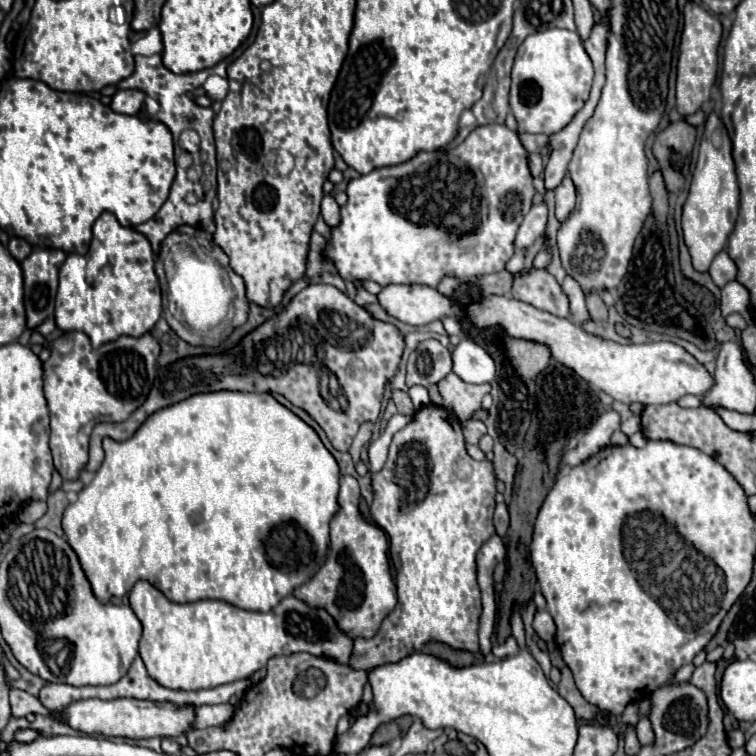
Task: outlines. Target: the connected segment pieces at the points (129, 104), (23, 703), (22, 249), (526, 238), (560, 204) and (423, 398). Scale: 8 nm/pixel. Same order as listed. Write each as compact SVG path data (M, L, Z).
M118 90L114 96L112 96L112 102L110 102L110 108L114 112L124 112L124 114L138 114L142 104L144 104L144 94L140 90Z
M10 688L10 706L12 706L12 716L22 718L26 714L44 714L50 716L50 712L38 702L36 696L18 690L18 688Z
M12 238L10 244L8 244L8 250L10 250L10 254L12 254L18 262L22 262L24 256L28 256L28 252L32 252L32 246L30 246L26 240L22 240L22 238Z
M546 202L532 206L532 210L524 216L524 222L520 224L520 230L516 234L518 248L526 248L536 242L536 238L546 230L546 216L548 216Z
M564 176L562 184L554 190L554 194L556 194L556 218L562 224L570 216L574 202L576 202L576 190L574 190L570 176Z
M414 384L414 386L408 390L408 394L410 394L410 398L412 398L412 402L414 402L416 410L418 410L418 408L422 408L422 406L428 406L428 404L430 404L428 390L426 390L424 386L418 386L418 384Z

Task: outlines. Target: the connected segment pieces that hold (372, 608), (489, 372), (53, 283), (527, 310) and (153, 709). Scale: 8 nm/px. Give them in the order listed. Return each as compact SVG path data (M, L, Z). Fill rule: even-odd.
M340 476L340 494L338 494L338 502L340 502L340 512L334 516L334 520L330 522L330 552L328 558L324 562L324 566L300 588L294 590L294 596L304 600L306 604L314 606L314 608L326 608L338 622L338 628L348 632L352 638L372 638L382 620L394 610L398 598L396 598L396 584L392 580L392 572L390 572L390 560L388 560L388 538L386 532L376 526L376 524L368 524L364 520L364 516L360 514L360 488L358 488L358 480L354 476Z
M462 340L452 350L452 370L470 384L490 384L494 380L494 360L472 340Z
M34 248L34 252L22 262L26 328L34 330L44 320L54 316L58 270L64 260L66 260L66 254L62 250Z
M488 296L482 302L470 304L466 308L466 316L478 328L500 324L514 338L526 338L550 346L552 356L560 364L572 368L594 390L602 390L618 402L670 404L670 402L678 402L682 396L688 394L702 398L714 386L714 376L690 352L686 352L682 346L674 342L618 344L588 334L582 326L566 318L556 318L526 302L504 296Z
M116 698L116 700L78 700L62 708L62 722L70 728L84 734L104 734L104 736L122 736L122 738L154 738L154 736L178 736L192 728L194 708L192 706L176 706L170 702L150 702L136 698Z

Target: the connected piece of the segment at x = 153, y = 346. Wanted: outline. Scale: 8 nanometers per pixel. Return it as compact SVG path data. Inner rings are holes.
M64 332L50 342L50 358L44 362L44 396L50 414L50 450L54 456L54 468L60 472L62 480L78 480L84 472L90 432L98 422L124 422L140 404L144 404L156 376L158 354L160 346L150 334L140 338L120 336L96 350L84 332Z

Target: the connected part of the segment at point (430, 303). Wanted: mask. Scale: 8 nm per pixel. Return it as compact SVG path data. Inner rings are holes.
M386 286L376 296L378 304L406 324L428 324L442 316L460 316L460 304L428 286Z

